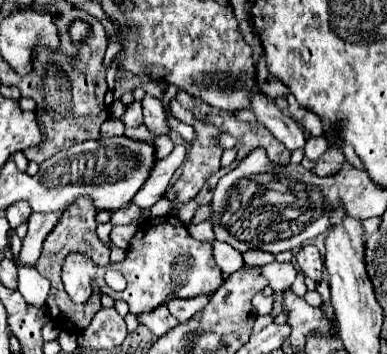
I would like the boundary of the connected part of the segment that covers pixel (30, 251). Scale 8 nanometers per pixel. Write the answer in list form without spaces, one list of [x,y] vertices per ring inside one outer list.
[[[60,212],[54,214],[32,214],[28,220],[28,234],[22,240],[22,244],[28,244],[28,248],[20,250],[20,258],[24,256],[24,260],[28,262],[28,268],[34,268],[42,250],[42,242],[44,238],[50,234],[50,230],[56,226],[60,218]]]

